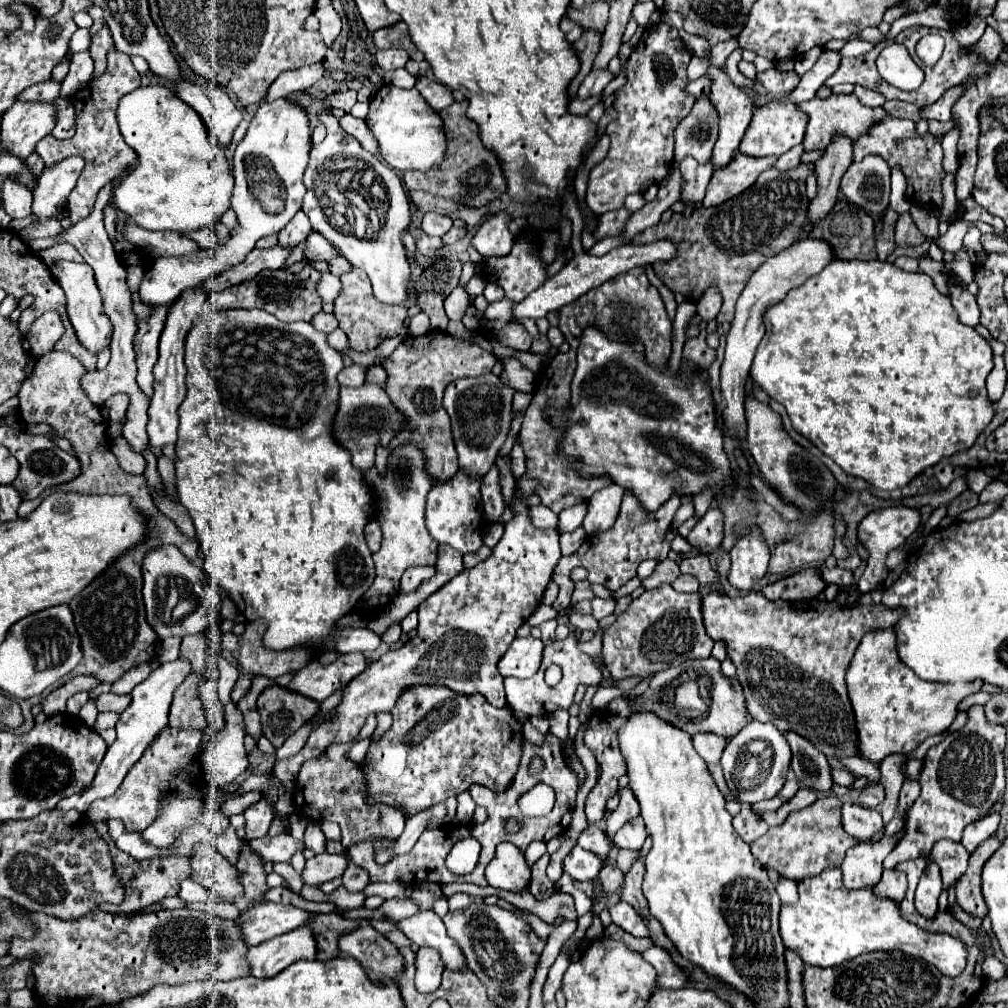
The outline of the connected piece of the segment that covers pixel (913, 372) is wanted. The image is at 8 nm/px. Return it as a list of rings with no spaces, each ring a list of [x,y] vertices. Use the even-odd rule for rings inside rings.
[[[832,259],[832,263],[828,263],[822,269],[822,273],[810,277],[804,285],[792,289],[784,297],[784,301],[770,307],[764,313],[764,325],[766,325],[766,335],[758,347],[758,353],[749,372],[752,381],[760,389],[764,389],[774,401],[786,407],[792,427],[800,435],[812,441],[824,455],[836,461],[848,475],[862,477],[866,479],[868,485],[874,485],[876,489],[888,489],[888,491],[900,489],[906,483],[910,483],[918,473],[922,473],[926,467],[936,465],[942,457],[950,457],[958,451],[968,449],[994,417],[992,403],[986,395],[986,377],[994,365],[992,349],[988,341],[982,335],[978,335],[974,327],[962,325],[958,315],[954,315],[954,307],[950,299],[934,287],[930,275],[926,273],[908,273],[892,263],[882,263],[882,261]]]

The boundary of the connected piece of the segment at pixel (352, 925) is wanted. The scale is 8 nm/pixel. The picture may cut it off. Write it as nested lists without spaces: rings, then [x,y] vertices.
[[[330,913],[330,915],[316,915],[314,923],[310,923],[316,935],[318,943],[318,959],[320,961],[330,961],[336,955],[340,955],[338,941],[346,931],[354,931],[358,927],[358,921],[346,919],[340,913]]]

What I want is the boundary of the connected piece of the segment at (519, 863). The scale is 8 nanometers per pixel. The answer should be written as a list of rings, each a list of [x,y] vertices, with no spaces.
[[[500,843],[494,859],[486,867],[486,879],[492,887],[522,891],[530,881],[530,867],[524,853],[514,843]]]

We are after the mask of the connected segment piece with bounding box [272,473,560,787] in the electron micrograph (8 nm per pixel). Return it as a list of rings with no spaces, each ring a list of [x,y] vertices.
[[[526,473],[516,481],[516,491],[510,501],[512,519],[504,525],[504,535],[492,555],[472,569],[464,569],[444,587],[434,591],[420,603],[418,635],[406,645],[388,651],[378,663],[372,663],[364,673],[354,677],[342,693],[342,701],[330,721],[318,725],[300,755],[276,761],[274,775],[290,787],[298,775],[298,767],[306,759],[318,757],[332,743],[350,743],[358,737],[370,713],[390,713],[408,687],[442,685],[460,695],[484,695],[494,707],[506,707],[504,677],[498,671],[498,659],[516,639],[516,629],[528,621],[538,609],[544,589],[560,559],[558,531],[536,529],[528,515],[526,499],[534,495],[536,481]]]

